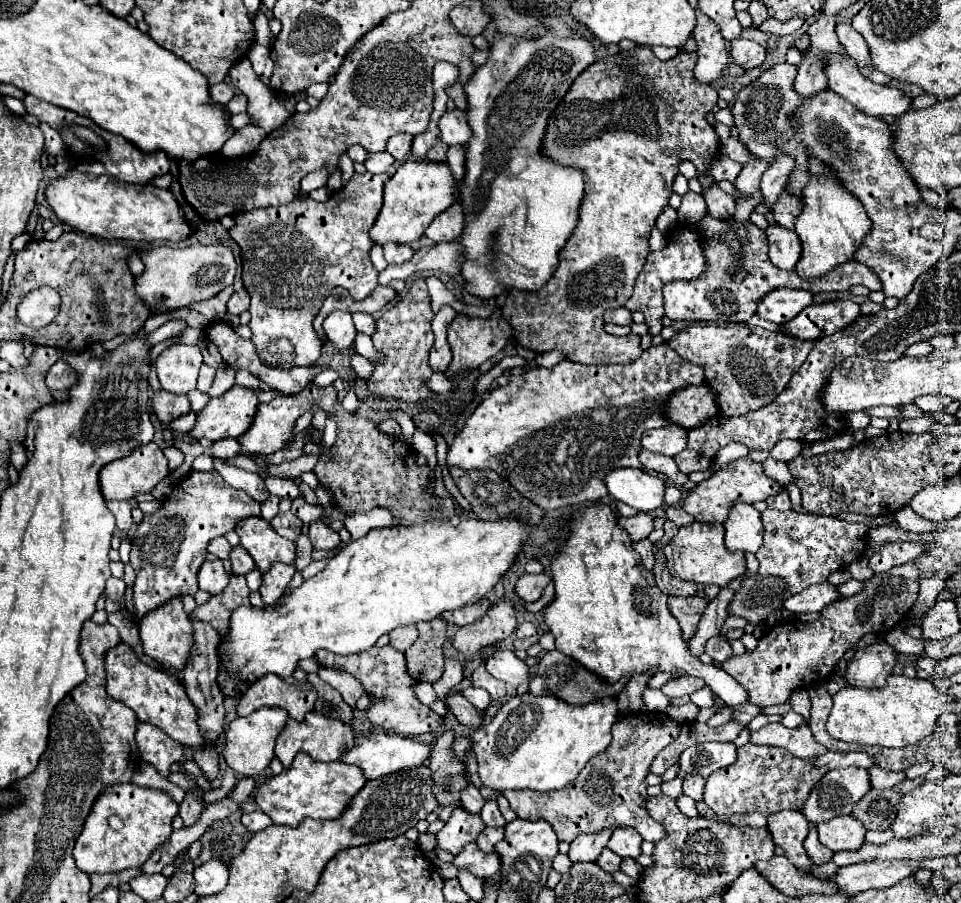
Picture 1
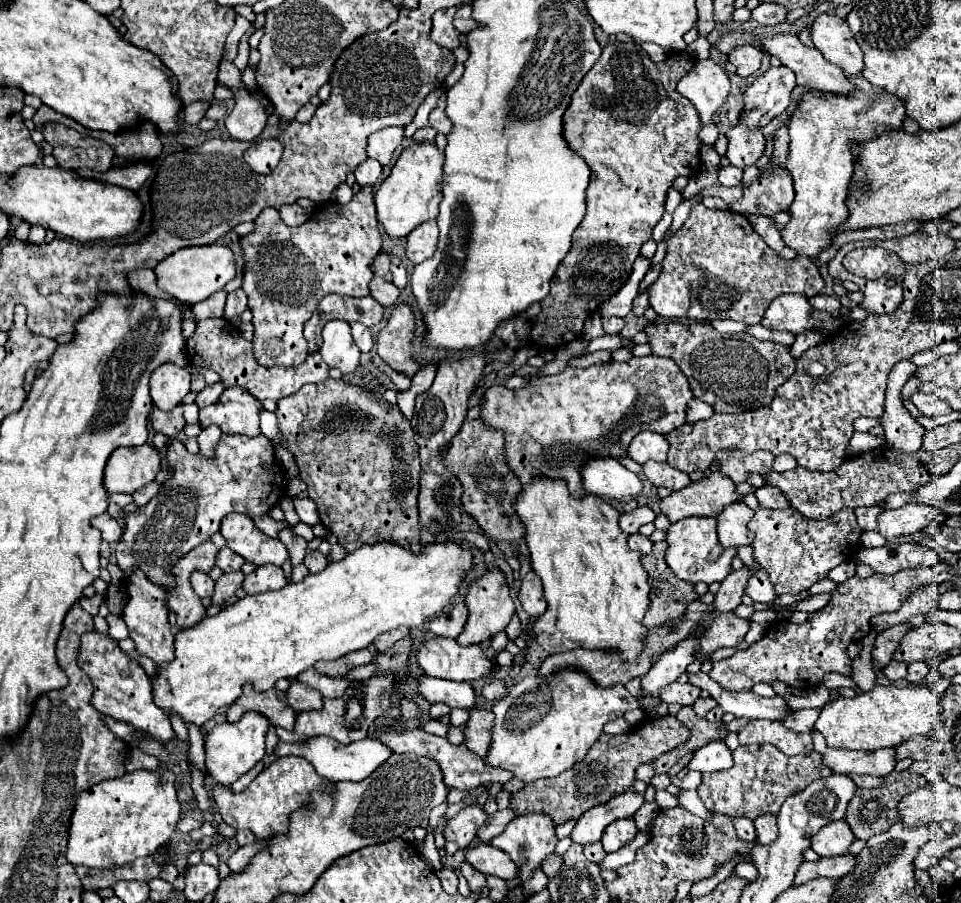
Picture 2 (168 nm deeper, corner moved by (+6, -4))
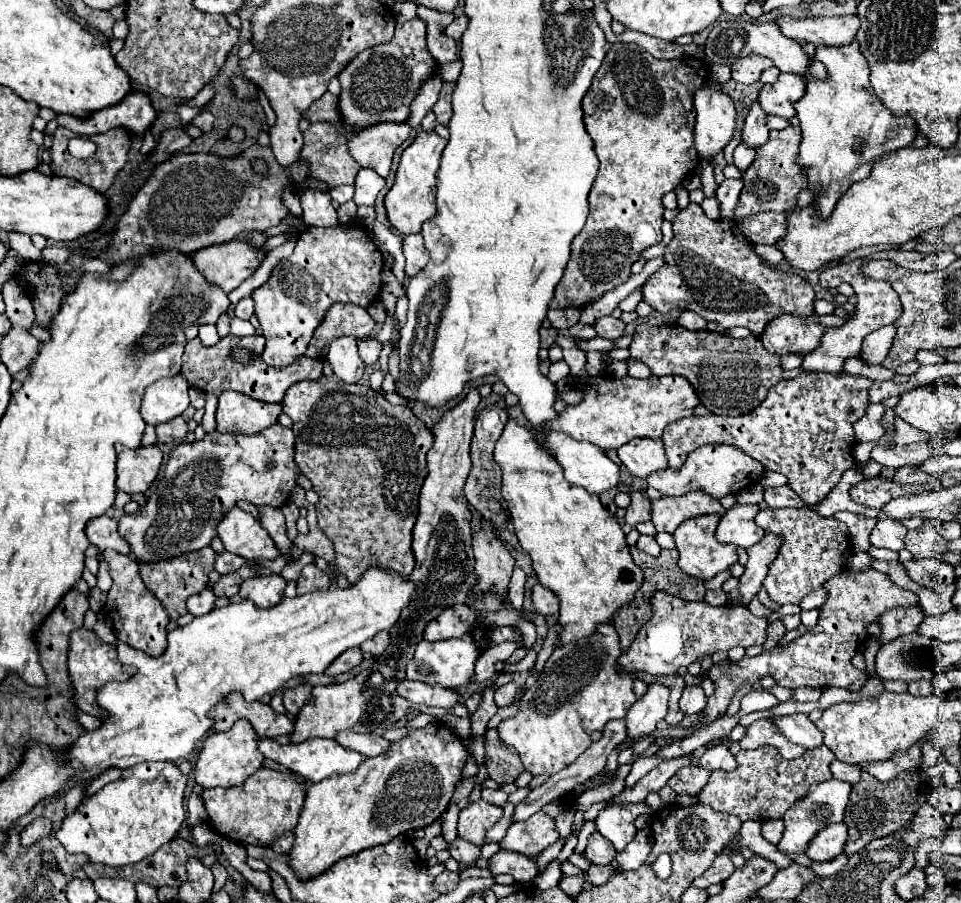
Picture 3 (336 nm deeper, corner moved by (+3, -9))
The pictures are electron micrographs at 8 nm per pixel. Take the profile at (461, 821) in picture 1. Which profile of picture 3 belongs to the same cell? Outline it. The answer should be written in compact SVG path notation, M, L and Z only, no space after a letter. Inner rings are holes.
M484 799L470 803L466 809L460 811L458 821L458 835L466 841L482 847L486 831L502 817L502 807L496 807Z

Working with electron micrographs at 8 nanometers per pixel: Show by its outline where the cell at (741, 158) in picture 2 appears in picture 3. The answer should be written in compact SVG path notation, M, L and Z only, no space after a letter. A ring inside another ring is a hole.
M752 101L750 113L748 113L744 129L742 129L742 143L756 149L756 147L764 145L764 141L768 141L768 131L770 129L766 125L766 117L768 115L764 115L764 109L760 107L760 103Z

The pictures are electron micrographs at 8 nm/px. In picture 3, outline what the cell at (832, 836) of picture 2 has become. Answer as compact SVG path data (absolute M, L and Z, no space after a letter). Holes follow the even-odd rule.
M832 823L824 831L816 833L816 837L808 843L806 855L812 861L832 861L836 855L844 851L846 843L846 825Z

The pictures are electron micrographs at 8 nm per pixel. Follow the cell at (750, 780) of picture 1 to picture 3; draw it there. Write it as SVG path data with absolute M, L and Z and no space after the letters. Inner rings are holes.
M822 745L812 751L806 751L798 759L782 759L774 747L758 747L754 751L740 751L736 755L738 767L734 771L712 771L708 785L698 795L698 801L710 805L714 811L732 813L740 821L756 819L782 819L794 801L804 797L814 783L832 779L830 763L834 761L832 751Z

